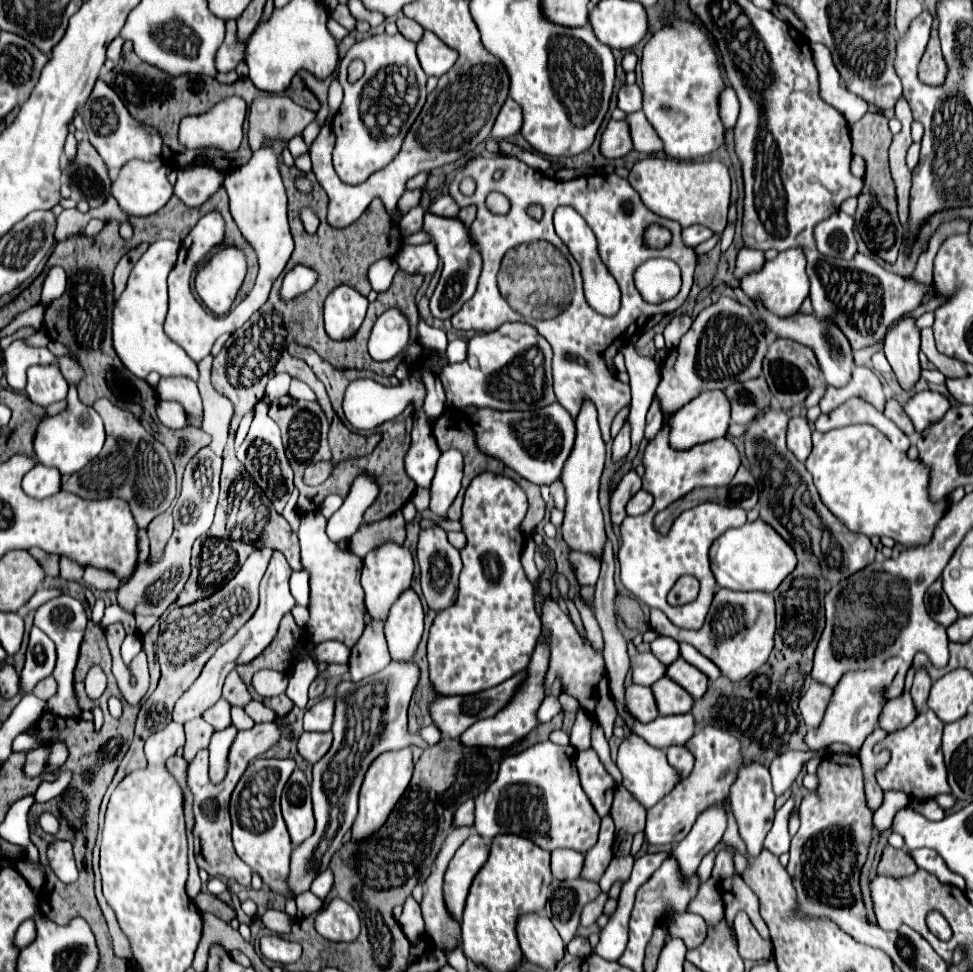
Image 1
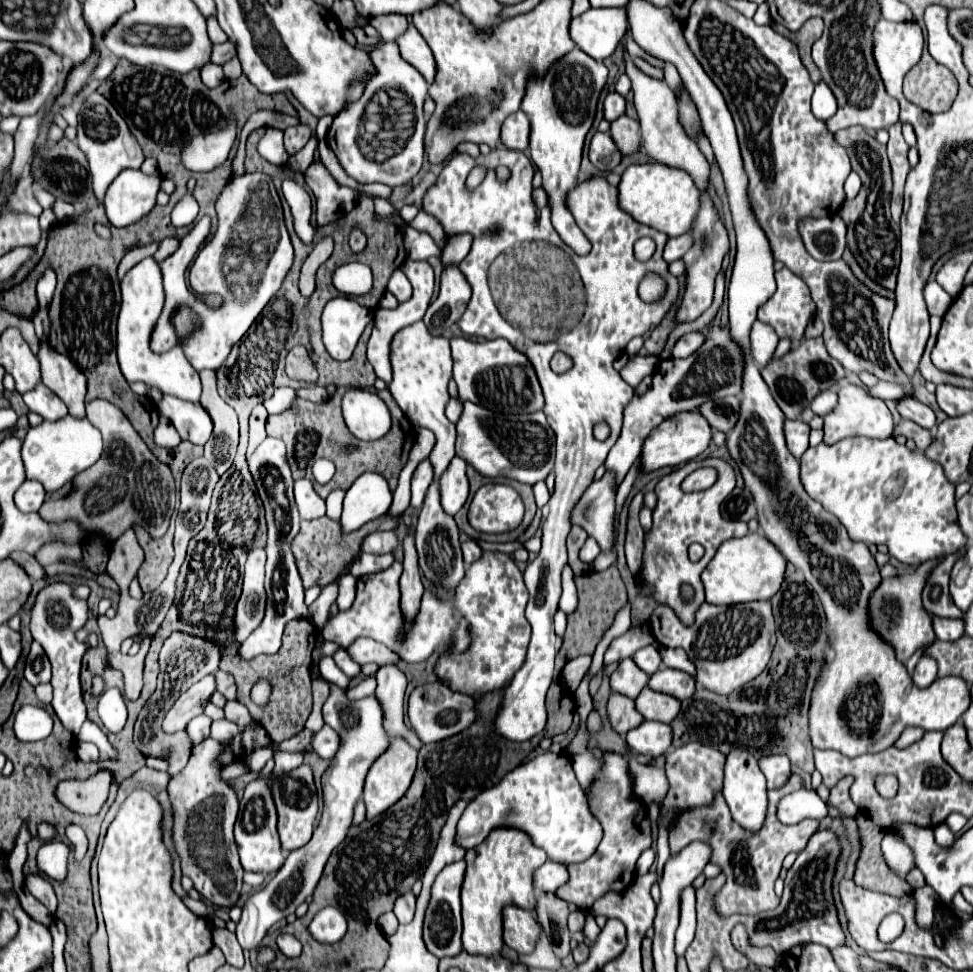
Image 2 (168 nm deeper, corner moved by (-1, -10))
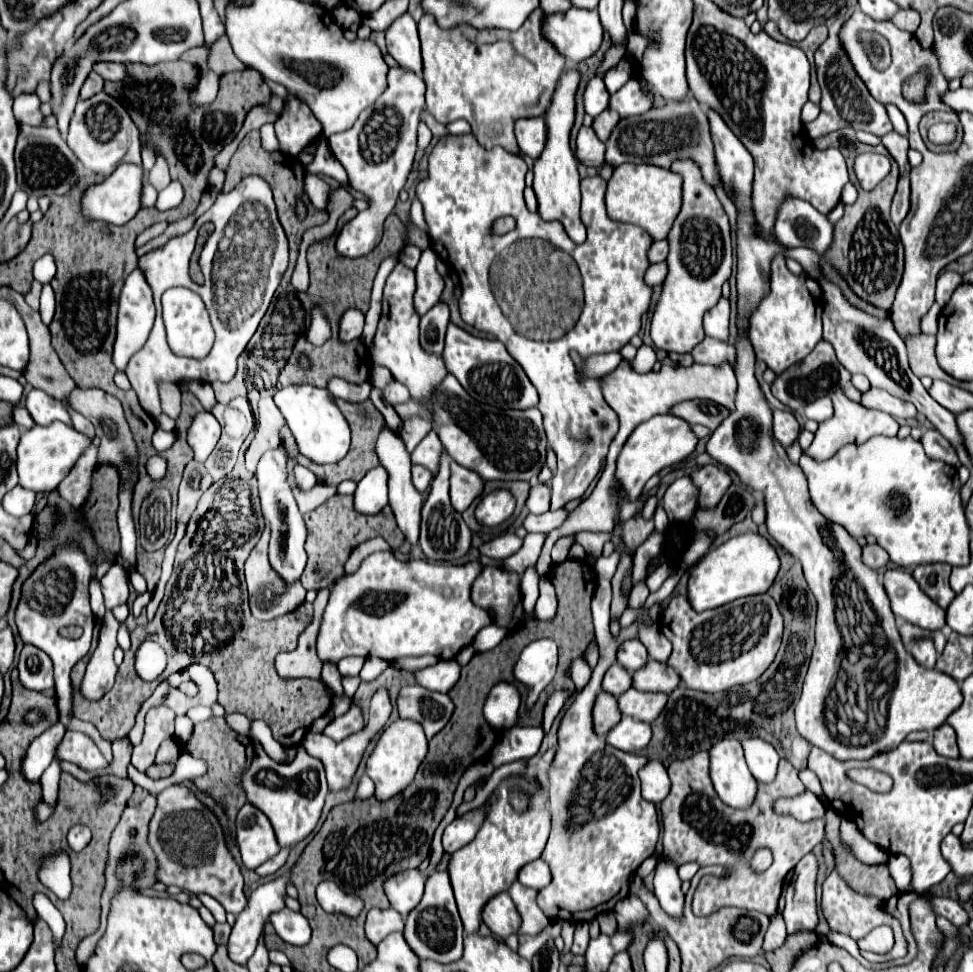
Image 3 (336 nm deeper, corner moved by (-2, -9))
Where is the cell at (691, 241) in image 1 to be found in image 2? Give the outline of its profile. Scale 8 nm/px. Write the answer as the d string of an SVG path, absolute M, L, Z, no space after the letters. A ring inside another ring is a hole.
M691 234L669 238L669 242L665 246L665 252L663 252L663 258L667 262L675 262L675 260L683 258L683 254L687 254L689 248L691 248Z

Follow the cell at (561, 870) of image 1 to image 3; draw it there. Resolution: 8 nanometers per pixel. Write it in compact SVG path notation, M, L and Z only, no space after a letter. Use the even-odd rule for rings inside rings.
M536 859L528 865L524 865L524 869L520 869L518 873L518 881L526 887L532 887L532 889L542 889L546 887L550 881L552 881L552 875L550 875L550 869L548 865L542 861L542 859Z

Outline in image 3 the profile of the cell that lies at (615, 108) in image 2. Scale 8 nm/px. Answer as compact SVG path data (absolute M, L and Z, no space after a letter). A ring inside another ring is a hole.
M592 77L586 85L586 91L582 95L582 103L584 103L584 111L586 115L600 115L604 109L608 109L608 91L604 87L604 81L602 77Z

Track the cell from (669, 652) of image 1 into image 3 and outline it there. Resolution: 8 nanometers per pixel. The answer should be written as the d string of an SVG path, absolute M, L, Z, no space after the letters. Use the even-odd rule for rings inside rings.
M628 639L628 641L624 641L624 643L618 645L616 661L624 669L628 669L630 673L634 673L636 669L640 669L648 661L648 651L646 651L646 647L638 639Z

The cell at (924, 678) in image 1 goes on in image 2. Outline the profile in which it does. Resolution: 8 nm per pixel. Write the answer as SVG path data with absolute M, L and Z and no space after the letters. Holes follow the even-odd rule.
M921 658L915 672L913 672L913 682L919 688L927 688L931 686L931 682L935 682L937 678L937 662L933 658Z

